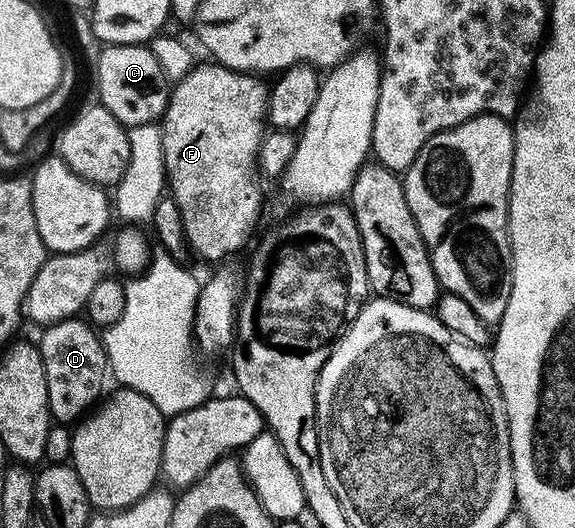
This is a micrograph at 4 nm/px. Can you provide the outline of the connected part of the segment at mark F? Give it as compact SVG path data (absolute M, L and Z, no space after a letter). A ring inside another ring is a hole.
M207 63L208 65L193 64L192 69L185 77L171 86L168 94L168 105L164 109L164 115L159 122L160 138L162 139L162 155L164 156L164 171L166 174L166 185L170 190L170 195L176 200L176 206L182 219L184 228L184 239L189 250L192 249L200 257L205 257L208 261L220 261L223 257L231 255L235 249L240 249L244 245L244 240L252 233L252 228L256 225L256 220L260 217L260 204L264 197L260 194L261 178L258 176L258 158L260 155L260 144L264 141L266 132L266 118L268 115L268 90L267 84L263 85L261 78L255 73L239 73L233 69L227 69L224 65Z

